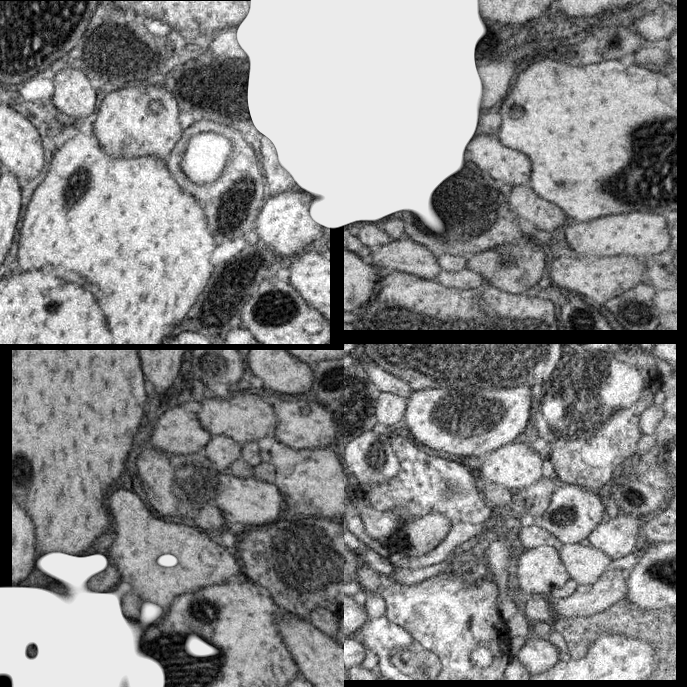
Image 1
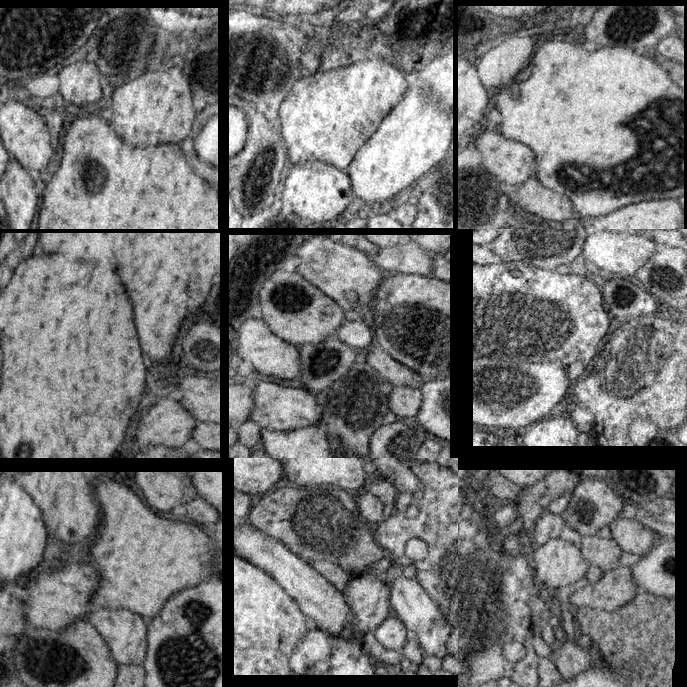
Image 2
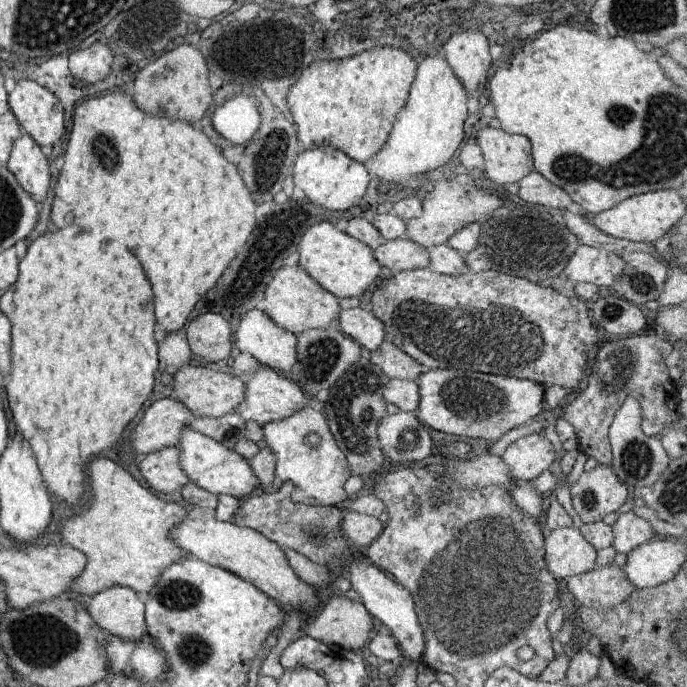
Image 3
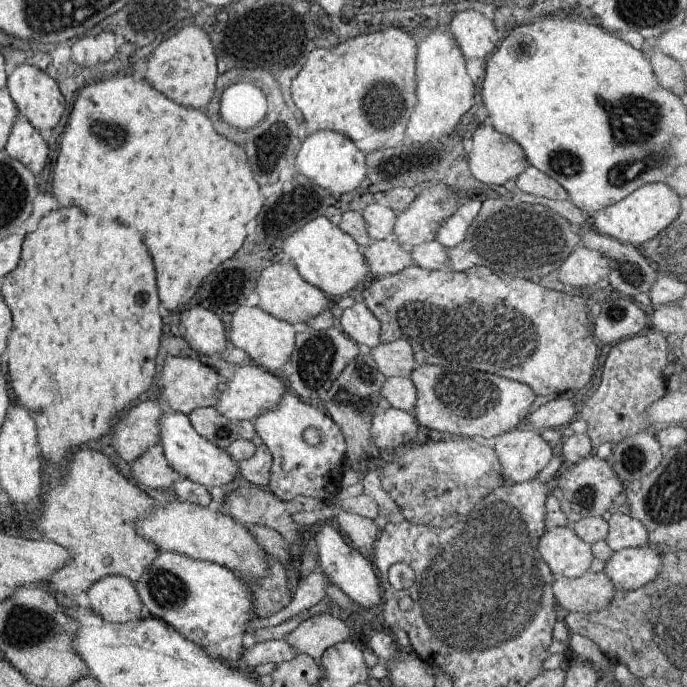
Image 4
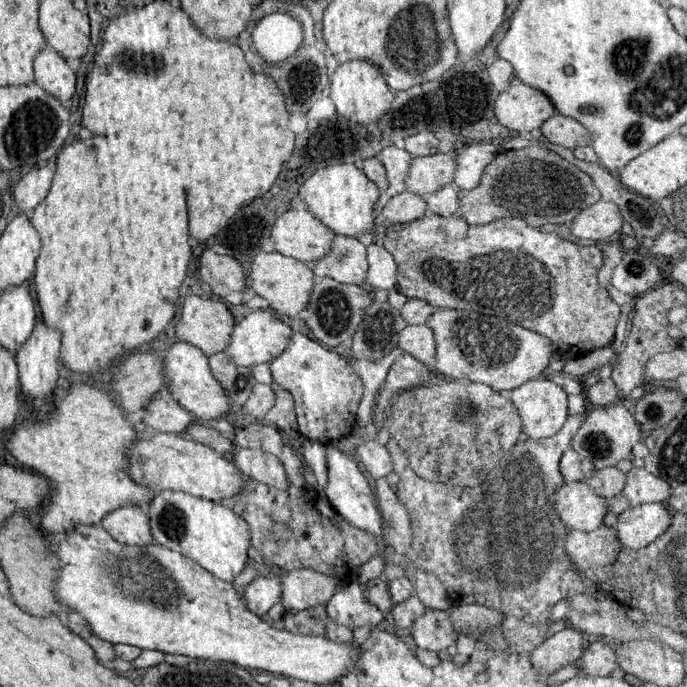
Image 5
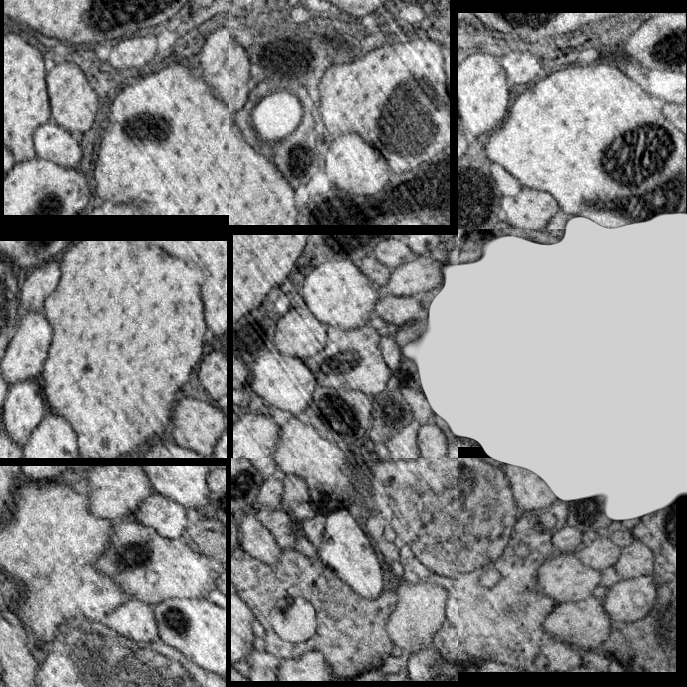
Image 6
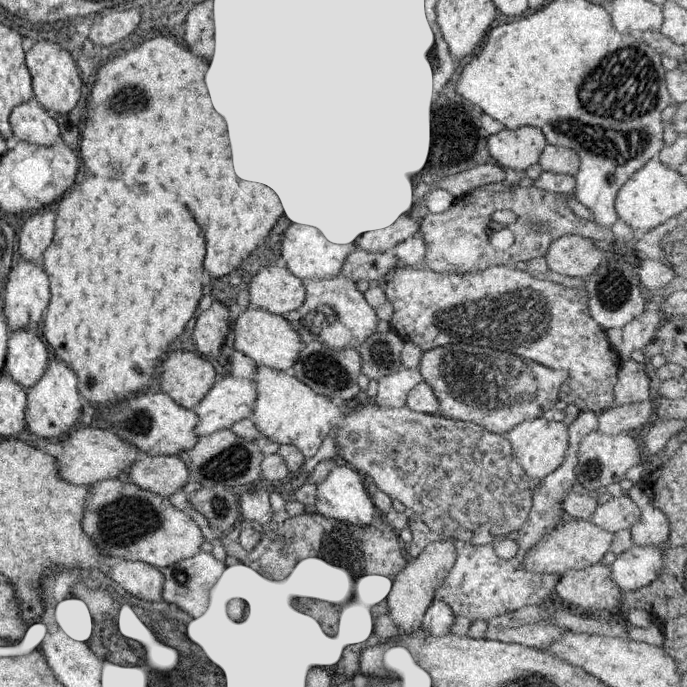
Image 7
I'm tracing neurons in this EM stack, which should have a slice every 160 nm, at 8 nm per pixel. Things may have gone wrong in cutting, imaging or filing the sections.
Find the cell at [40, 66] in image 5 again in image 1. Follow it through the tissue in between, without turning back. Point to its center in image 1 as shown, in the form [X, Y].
[2, 209]

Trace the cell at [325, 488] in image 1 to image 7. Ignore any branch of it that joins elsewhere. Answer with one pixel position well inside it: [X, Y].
[286, 412]

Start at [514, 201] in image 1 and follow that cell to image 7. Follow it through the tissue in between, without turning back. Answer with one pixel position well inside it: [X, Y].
[558, 161]

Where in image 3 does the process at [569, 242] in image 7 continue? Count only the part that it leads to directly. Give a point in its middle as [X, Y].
[600, 266]

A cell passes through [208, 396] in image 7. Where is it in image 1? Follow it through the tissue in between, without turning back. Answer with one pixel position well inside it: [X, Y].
[300, 425]

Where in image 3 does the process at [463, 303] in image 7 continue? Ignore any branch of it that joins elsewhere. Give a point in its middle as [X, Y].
[486, 322]

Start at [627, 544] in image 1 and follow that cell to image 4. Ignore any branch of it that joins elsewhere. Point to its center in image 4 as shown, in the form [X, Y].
[623, 532]

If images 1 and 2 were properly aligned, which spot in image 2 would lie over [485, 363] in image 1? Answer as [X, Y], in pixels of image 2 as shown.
[529, 334]

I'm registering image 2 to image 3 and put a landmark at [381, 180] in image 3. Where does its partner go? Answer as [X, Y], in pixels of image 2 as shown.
[375, 178]

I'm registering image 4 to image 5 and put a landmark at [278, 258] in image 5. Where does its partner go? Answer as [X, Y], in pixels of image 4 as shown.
[252, 311]

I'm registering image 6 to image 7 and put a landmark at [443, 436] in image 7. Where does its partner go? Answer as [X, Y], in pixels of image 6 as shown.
[441, 473]

